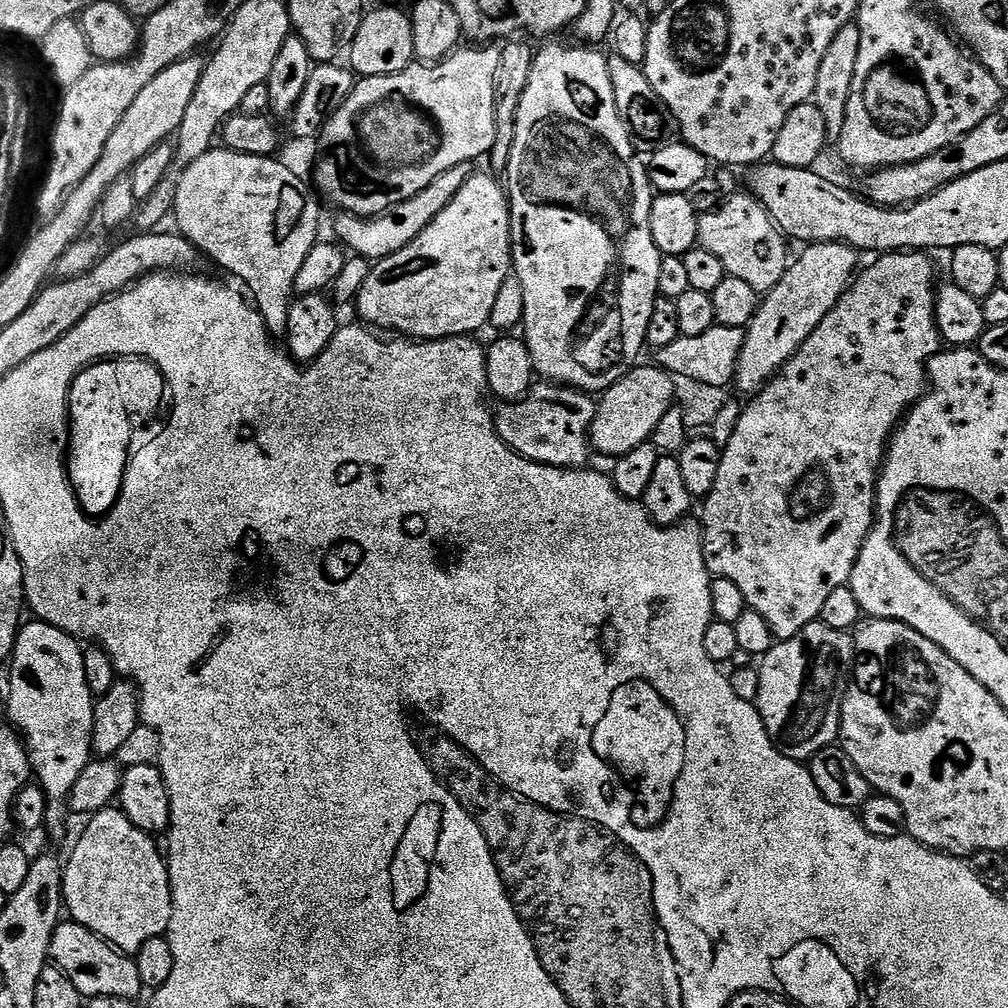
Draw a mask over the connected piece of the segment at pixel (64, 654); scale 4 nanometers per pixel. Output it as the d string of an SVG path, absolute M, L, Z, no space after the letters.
M43 622L25 623L21 627L12 651L8 672L8 716L11 727L24 738L28 757L39 787L43 788L49 801L67 801L72 795L74 782L82 778L94 759L92 751L92 727L94 726L94 697L86 682L84 648L75 636L66 634Z

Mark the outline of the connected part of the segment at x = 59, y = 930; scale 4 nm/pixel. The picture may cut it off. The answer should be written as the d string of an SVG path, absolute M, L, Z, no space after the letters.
M62 922L54 930L50 960L78 986L80 995L85 998L109 996L135 1001L136 995L145 991L142 974L138 974L138 966L131 955L113 948L98 934L75 922Z

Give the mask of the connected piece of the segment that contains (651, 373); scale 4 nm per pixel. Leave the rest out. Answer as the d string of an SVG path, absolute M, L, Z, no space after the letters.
M637 366L599 397L592 423L590 444L604 456L619 458L638 446L649 443L654 426L677 403L677 381L663 368Z

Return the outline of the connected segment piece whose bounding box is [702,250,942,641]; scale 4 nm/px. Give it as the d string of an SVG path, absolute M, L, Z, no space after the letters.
M909 250L907 252L890 252L880 254L875 257L876 260L868 269L861 271L859 275L853 279L847 292L842 294L842 298L834 306L834 310L830 310L830 314L826 314L826 318L822 318L822 322L818 322L818 326L814 330L814 334L810 334L810 338L806 338L806 342L802 342L802 346L798 349L789 360L786 361L774 377L761 392L757 392L743 405L740 417L738 418L738 426L734 426L734 434L730 434L730 442L726 442L726 446L720 454L720 465L718 466L718 478L714 481L714 490L710 490L710 494L703 497L704 516L702 515L702 527L704 530L704 557L706 558L706 566L713 577L725 576L730 578L730 582L734 582L738 586L738 590L742 590L742 594L746 598L749 609L758 614L762 614L762 618L766 618L766 622L770 622L770 630L776 635L777 641L789 640L794 638L808 624L817 623L820 619L820 611L822 605L826 603L826 598L830 598L833 590L845 587L852 579L852 571L858 562L858 554L862 550L862 546L866 542L869 530L872 529L872 521L876 518L876 482L880 479L880 470L884 462L885 455L888 451L888 445L892 438L892 433L896 431L901 420L904 419L907 411L912 405L917 404L920 397L924 395L928 382L928 363L932 361L942 351L942 337L940 335L940 327L936 325L936 294L938 291L938 279L936 280L936 268L932 265L931 255L925 254L920 250Z

